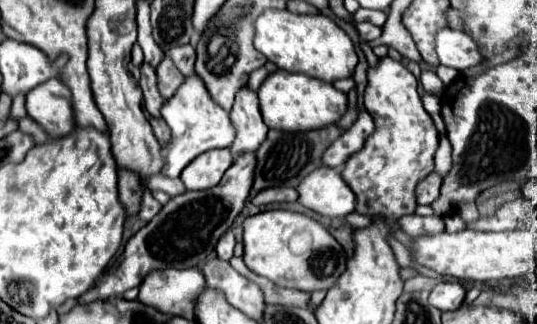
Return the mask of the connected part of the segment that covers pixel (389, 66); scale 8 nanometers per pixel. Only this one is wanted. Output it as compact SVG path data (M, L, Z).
M382 58L368 70L364 106L376 122L376 132L366 146L346 162L342 176L356 194L356 212L398 220L416 210L416 186L434 170L434 152L438 150L438 132L432 118L422 108L418 80L394 58Z

